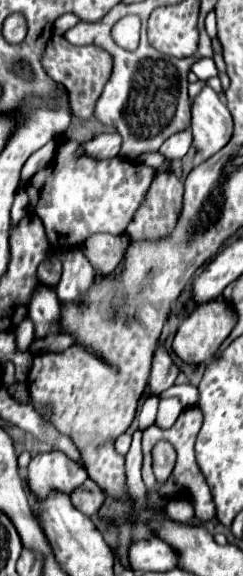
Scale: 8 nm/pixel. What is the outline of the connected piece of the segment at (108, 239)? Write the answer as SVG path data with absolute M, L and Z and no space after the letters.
M94 235L86 239L82 251L94 265L98 275L106 275L120 263L130 239L128 235Z

